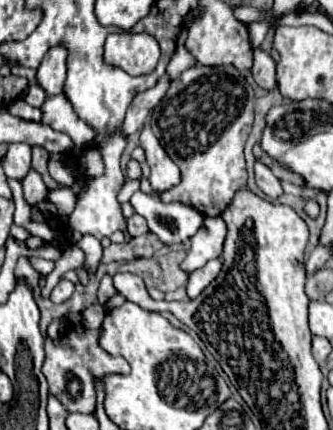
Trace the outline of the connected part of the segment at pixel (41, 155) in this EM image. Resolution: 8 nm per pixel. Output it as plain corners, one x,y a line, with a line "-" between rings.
39,146
32,147
31,168
37,170
48,188
59,188
60,185
53,180
47,169
49,153

